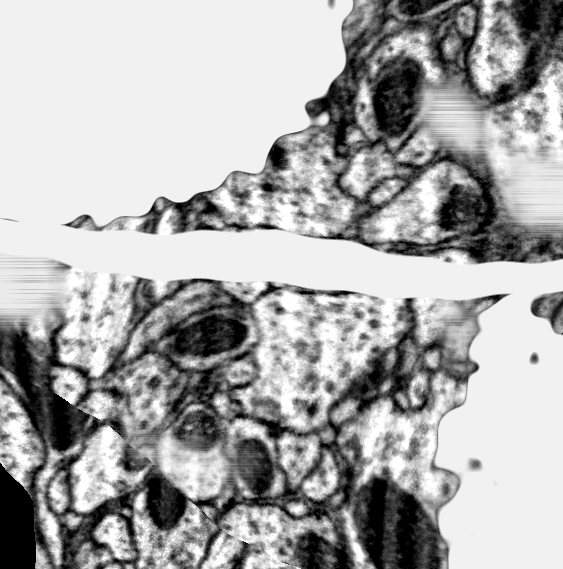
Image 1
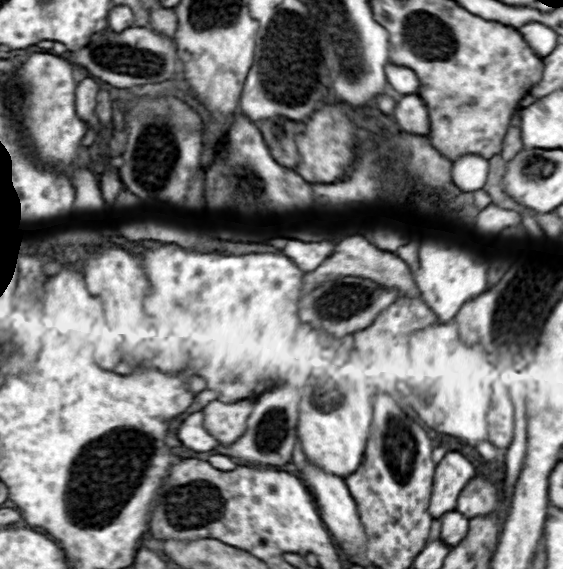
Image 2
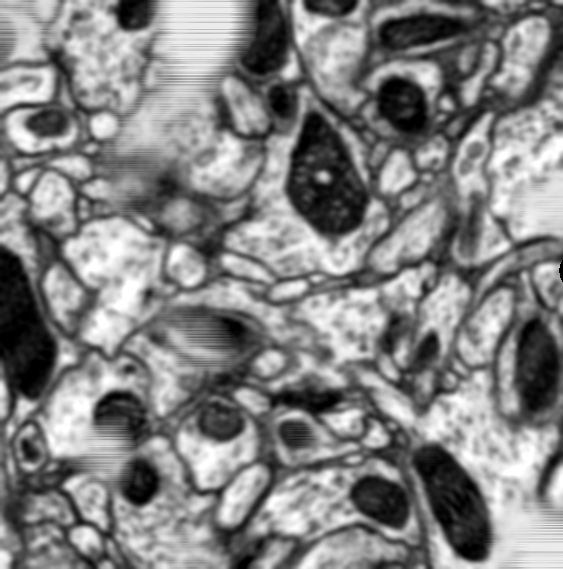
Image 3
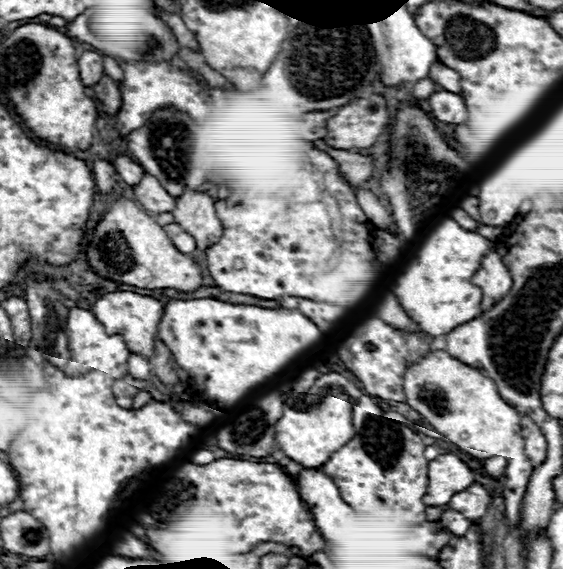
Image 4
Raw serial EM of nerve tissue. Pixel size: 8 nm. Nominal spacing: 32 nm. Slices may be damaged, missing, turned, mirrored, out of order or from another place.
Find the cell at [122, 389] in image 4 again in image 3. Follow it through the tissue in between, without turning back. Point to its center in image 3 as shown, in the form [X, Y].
[450, 382]

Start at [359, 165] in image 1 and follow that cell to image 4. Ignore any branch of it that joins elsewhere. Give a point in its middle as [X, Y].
[195, 213]

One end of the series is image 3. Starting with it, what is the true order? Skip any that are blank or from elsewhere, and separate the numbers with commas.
3, 2, 1, 4

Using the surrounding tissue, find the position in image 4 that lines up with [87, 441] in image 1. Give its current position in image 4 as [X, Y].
[493, 385]

